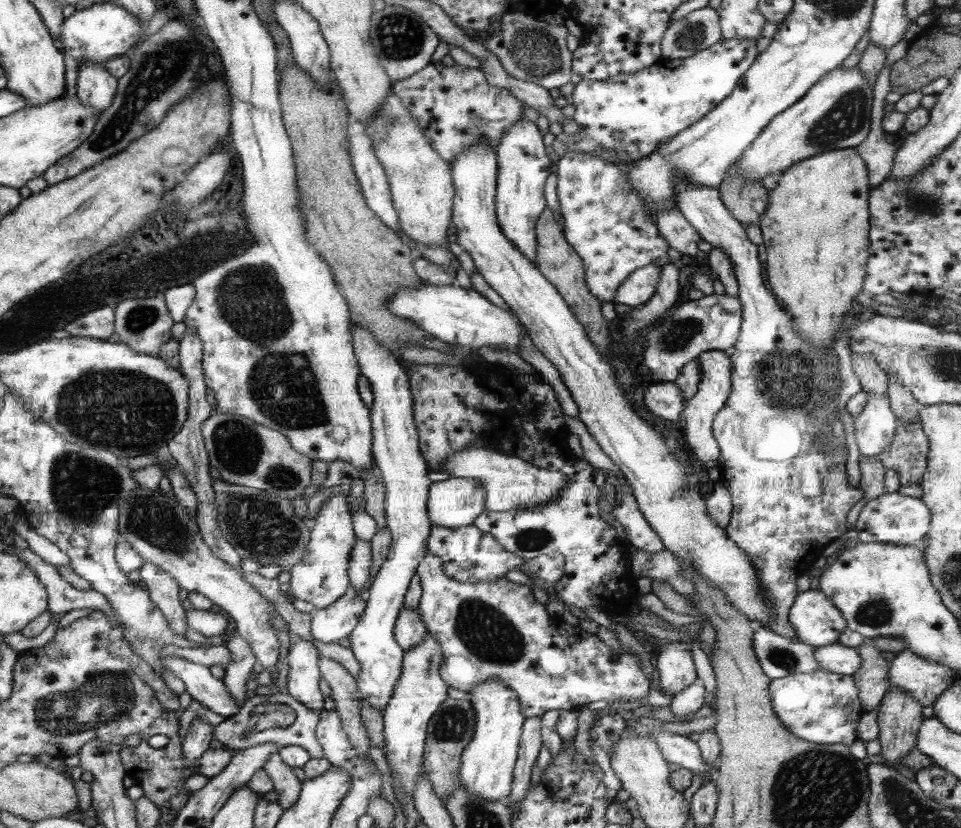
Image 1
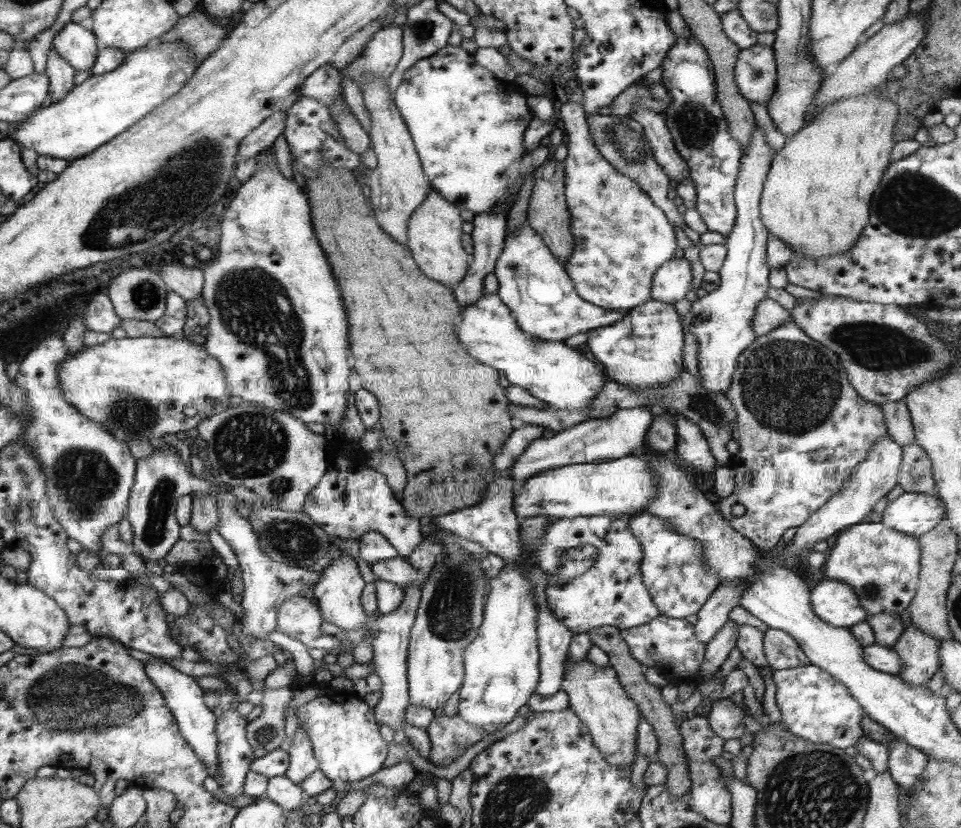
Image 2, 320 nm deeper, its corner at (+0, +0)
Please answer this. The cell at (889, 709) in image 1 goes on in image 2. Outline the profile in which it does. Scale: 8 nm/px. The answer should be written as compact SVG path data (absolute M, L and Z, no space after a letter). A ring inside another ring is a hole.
M910 625L903 630L893 649L902 662L898 676L915 687L927 686L939 670L941 640Z

